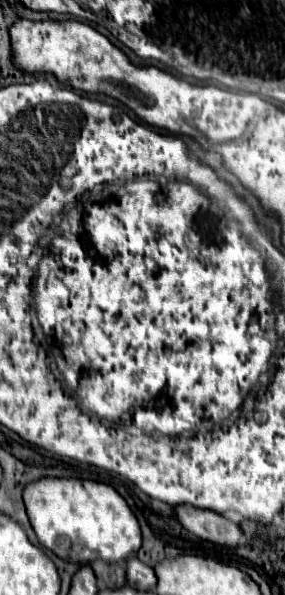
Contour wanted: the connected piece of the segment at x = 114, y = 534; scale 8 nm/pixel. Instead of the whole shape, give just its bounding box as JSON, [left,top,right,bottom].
[24,477,142,565]

